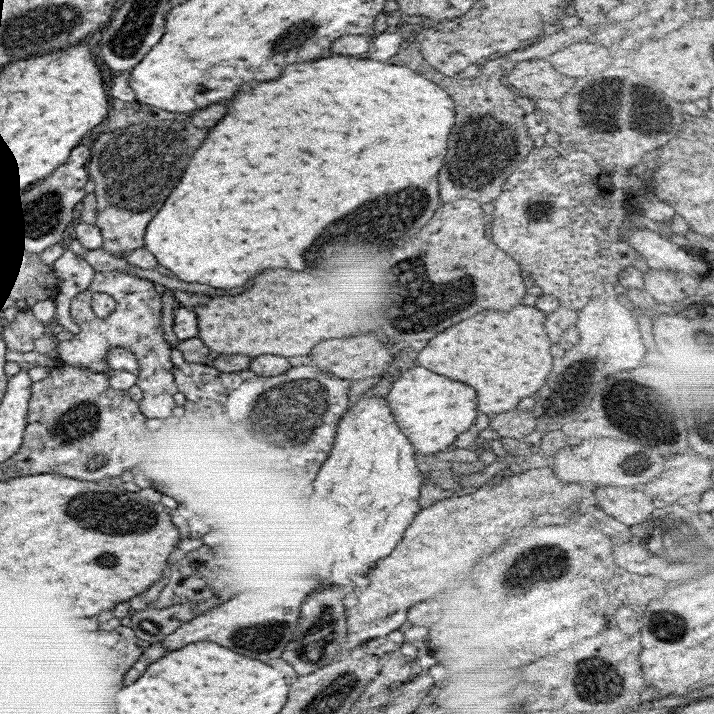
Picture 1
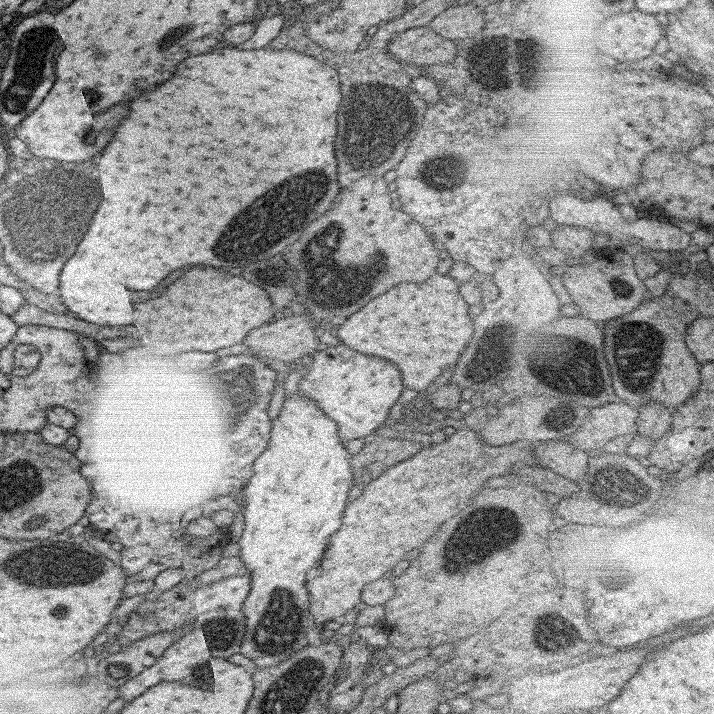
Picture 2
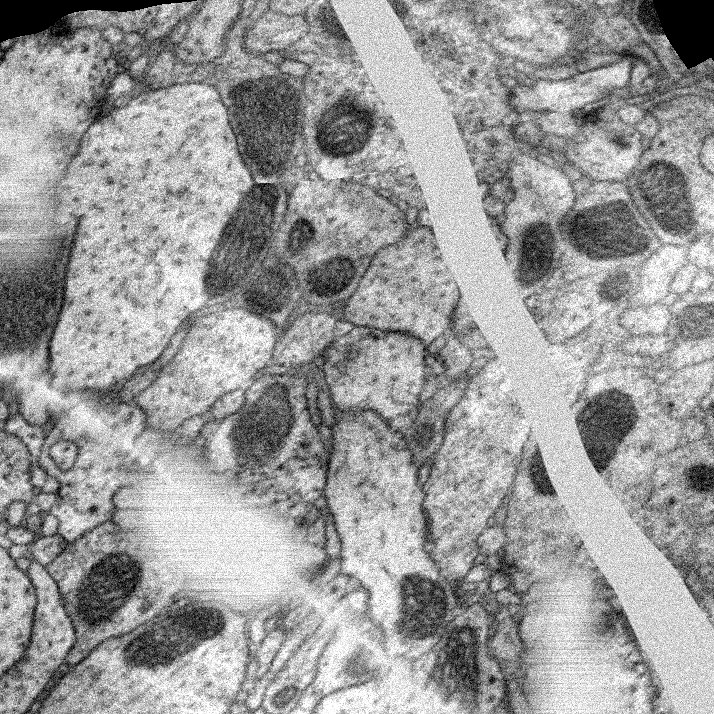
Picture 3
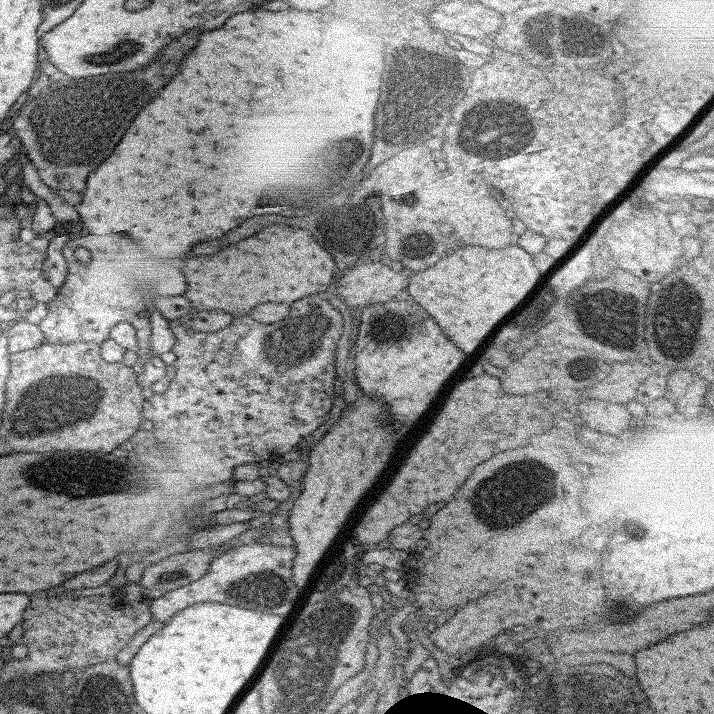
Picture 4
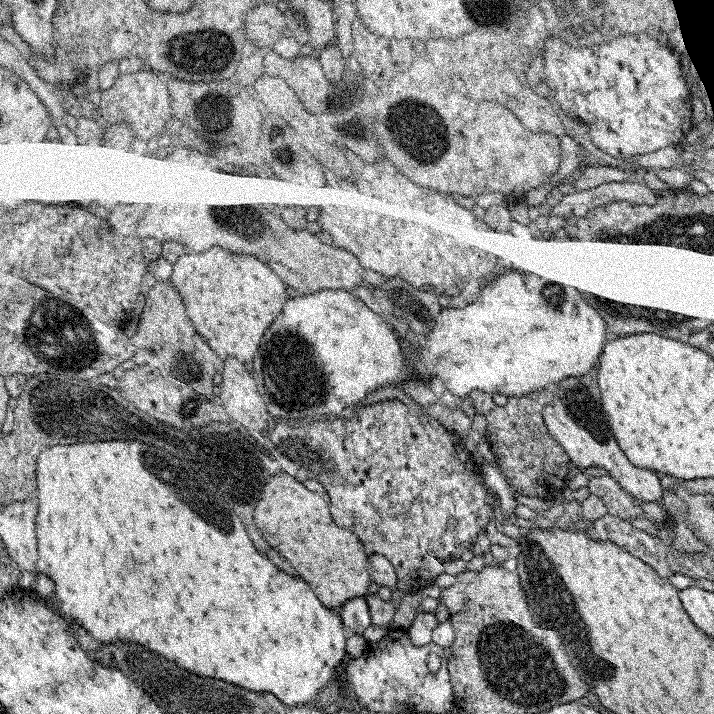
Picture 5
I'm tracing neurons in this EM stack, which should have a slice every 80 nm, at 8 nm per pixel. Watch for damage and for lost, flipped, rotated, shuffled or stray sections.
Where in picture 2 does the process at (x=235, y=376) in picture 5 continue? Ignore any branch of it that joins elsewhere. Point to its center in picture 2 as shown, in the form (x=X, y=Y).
(x=284, y=341)

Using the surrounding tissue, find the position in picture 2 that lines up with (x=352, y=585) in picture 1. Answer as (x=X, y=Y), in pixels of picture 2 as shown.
(x=300, y=571)

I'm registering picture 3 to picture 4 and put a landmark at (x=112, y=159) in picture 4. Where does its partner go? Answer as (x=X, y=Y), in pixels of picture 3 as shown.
(x=66, y=312)

